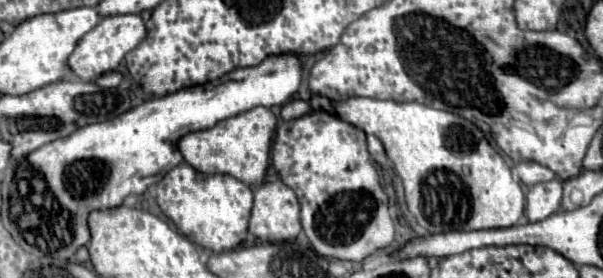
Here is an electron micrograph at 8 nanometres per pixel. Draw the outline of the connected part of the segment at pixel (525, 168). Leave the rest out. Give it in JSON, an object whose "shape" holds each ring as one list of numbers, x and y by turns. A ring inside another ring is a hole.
{"shape":[[522,161,516,165,516,173,520,177,520,181,528,187,540,183,540,181,550,181,554,179,554,173,548,169,548,167,542,167,534,161]]}

